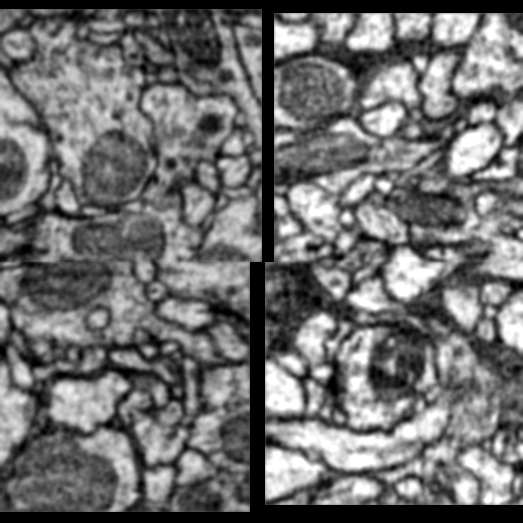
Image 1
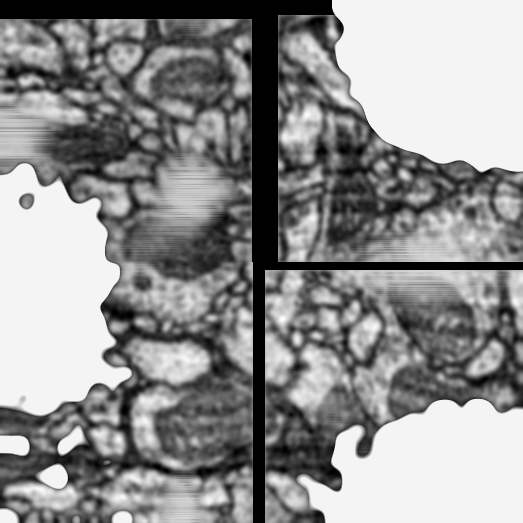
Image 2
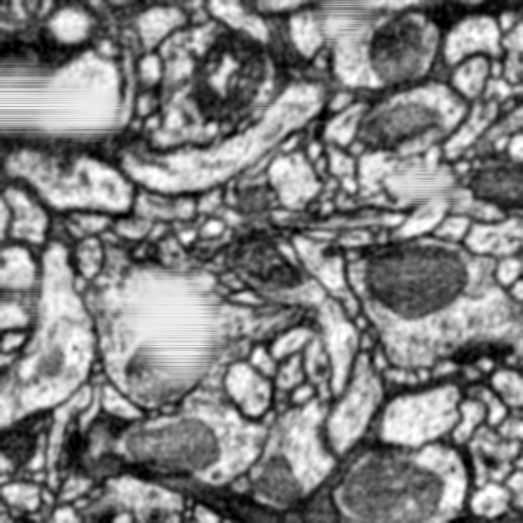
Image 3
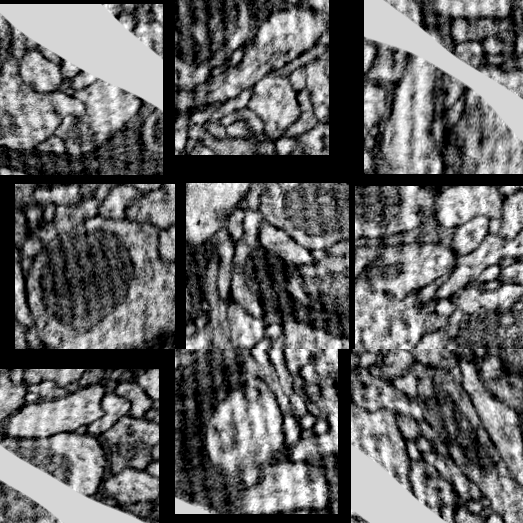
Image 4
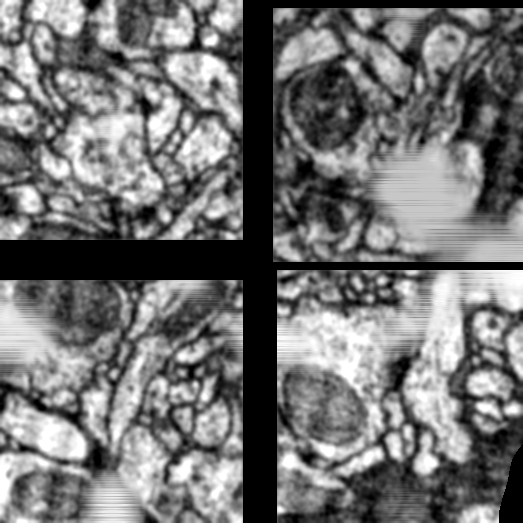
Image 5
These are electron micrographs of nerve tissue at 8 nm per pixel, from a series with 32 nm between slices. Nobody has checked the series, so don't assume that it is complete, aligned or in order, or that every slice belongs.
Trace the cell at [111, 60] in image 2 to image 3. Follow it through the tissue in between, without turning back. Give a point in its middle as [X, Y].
[470, 79]

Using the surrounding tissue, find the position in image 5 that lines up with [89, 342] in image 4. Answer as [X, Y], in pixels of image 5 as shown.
[61, 358]

